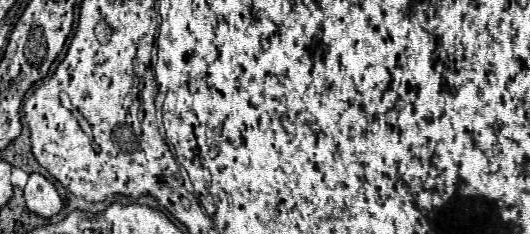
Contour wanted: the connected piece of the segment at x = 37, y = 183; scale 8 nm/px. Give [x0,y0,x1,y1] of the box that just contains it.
[25,174,63,218]

